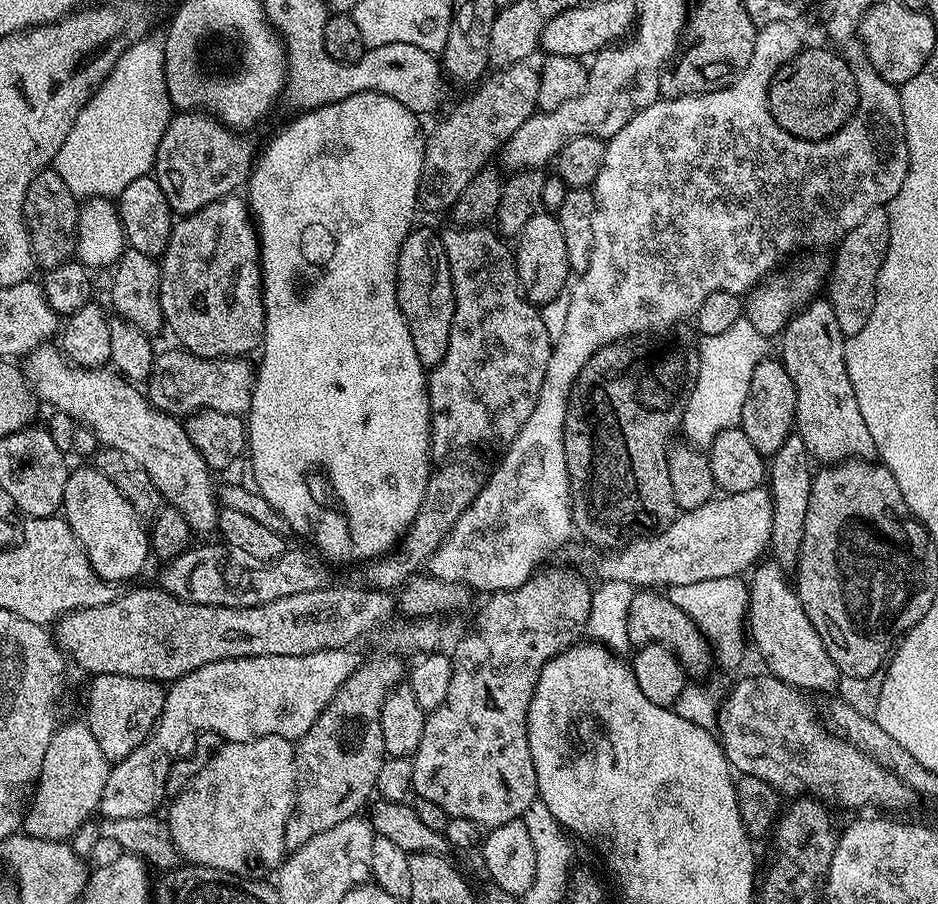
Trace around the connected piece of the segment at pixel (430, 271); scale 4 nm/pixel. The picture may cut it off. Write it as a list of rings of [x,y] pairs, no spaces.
[[[416,226],[404,239],[396,263],[396,293],[398,294],[398,306],[406,318],[406,326],[410,326],[410,338],[414,338],[414,350],[418,350],[418,358],[424,364],[425,369],[436,368],[438,362],[446,358],[446,345],[450,343],[450,322],[454,322],[454,290],[446,250],[440,241],[439,231],[431,232],[428,228]]]

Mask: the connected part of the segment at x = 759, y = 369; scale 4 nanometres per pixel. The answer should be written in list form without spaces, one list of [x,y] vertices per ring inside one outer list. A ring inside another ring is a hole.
[[[769,358],[758,362],[754,366],[754,374],[750,378],[750,390],[746,390],[746,406],[742,406],[740,423],[738,427],[744,431],[746,438],[750,438],[750,443],[754,450],[758,450],[760,455],[770,458],[786,442],[788,436],[793,435],[796,422],[796,391],[794,390],[794,378],[786,374],[784,361],[779,358]]]

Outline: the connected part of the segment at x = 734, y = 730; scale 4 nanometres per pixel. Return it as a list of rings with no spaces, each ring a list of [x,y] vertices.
[[[771,674],[763,675],[748,676],[738,681],[724,704],[722,700],[722,711],[718,716],[720,745],[724,747],[728,763],[739,775],[762,778],[762,782],[770,782],[770,786],[788,798],[800,798],[807,794],[824,802],[836,799],[844,808],[864,808],[867,804],[873,804],[876,808],[889,808],[892,814],[899,813],[896,812],[899,808],[911,806],[914,793],[910,786],[901,782],[864,749],[856,747],[839,734],[820,729],[816,714],[804,701],[805,693],[801,689],[793,688],[785,680]]]

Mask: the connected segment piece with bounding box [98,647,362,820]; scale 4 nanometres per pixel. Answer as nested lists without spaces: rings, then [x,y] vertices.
[[[351,647],[318,650],[301,656],[239,656],[233,660],[218,660],[171,681],[164,693],[164,705],[152,732],[126,758],[115,761],[109,767],[106,786],[98,809],[106,820],[150,816],[166,797],[164,783],[170,774],[170,766],[185,755],[186,749],[202,732],[217,732],[228,742],[246,742],[263,736],[281,736],[293,742],[305,736],[314,726],[318,714],[330,702],[330,698],[354,674],[362,660],[352,653]]]

